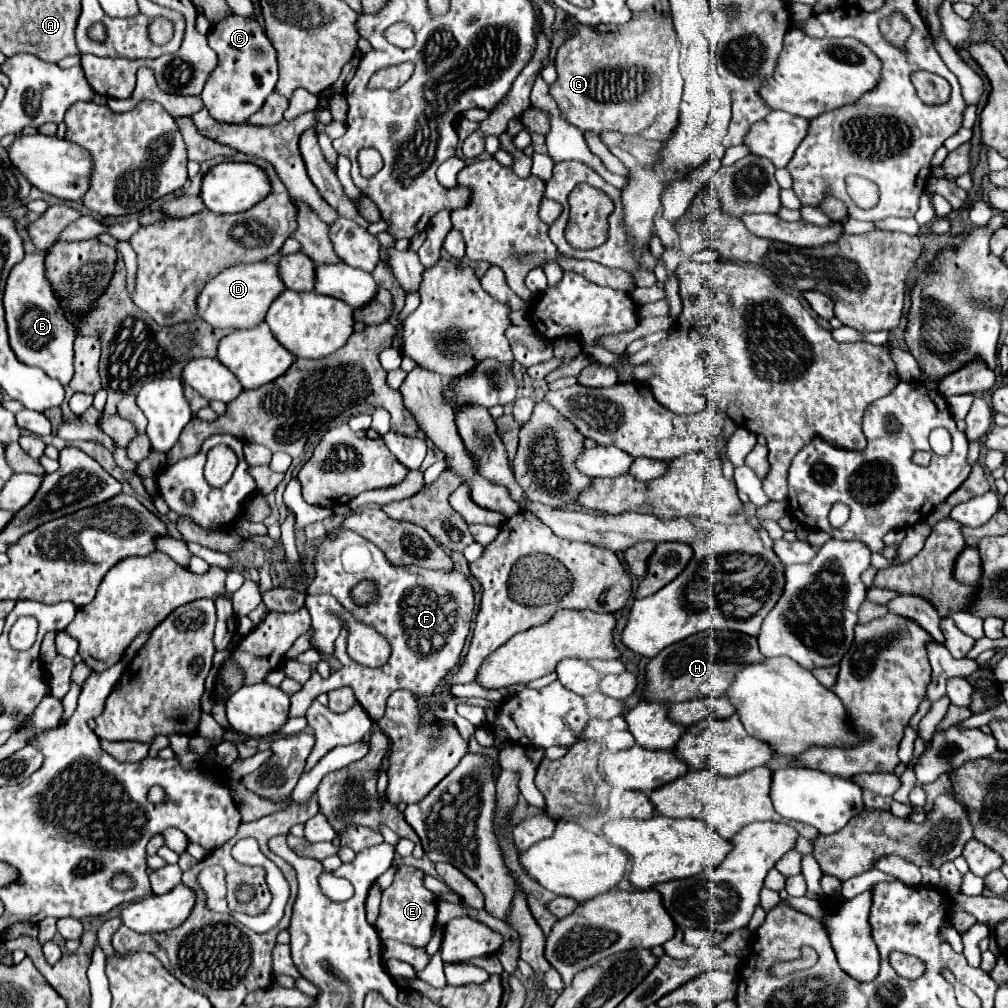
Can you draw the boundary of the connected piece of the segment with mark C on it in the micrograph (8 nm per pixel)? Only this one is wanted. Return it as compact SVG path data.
M230 14L228 18L212 24L206 38L208 46L218 54L218 66L208 76L200 94L204 106L208 108L210 116L218 122L246 122L254 112L262 108L264 100L272 94L278 82L274 46L270 44L264 28L256 18L238 14Z

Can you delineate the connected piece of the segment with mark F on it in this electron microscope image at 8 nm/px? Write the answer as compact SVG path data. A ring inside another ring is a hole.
M344 526L328 532L328 536L316 548L312 568L312 594L332 594L340 604L344 604L344 608L356 614L358 620L374 626L390 642L392 656L388 664L368 668L348 656L347 638L339 636L335 641L334 656L342 662L342 670L332 678L320 680L316 686L306 682L302 690L292 694L290 718L304 716L312 698L340 686L352 686L356 700L374 722L384 716L386 700L396 690L406 688L416 696L432 696L440 692L440 686L444 684L442 680L458 666L474 612L474 588L462 572L394 566L380 548ZM364 580L376 584L376 598L368 606L358 606L352 598L352 590Z

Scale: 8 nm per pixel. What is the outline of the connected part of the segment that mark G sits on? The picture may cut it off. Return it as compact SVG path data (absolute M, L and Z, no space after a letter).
M634 12L626 24L618 26L576 24L558 48L554 64L558 68L558 80L550 86L550 92L564 116L582 132L594 130L600 134L604 130L618 130L622 134L638 134L648 128L658 114L680 106L684 78L678 70L678 42L670 12L652 16L646 12Z

